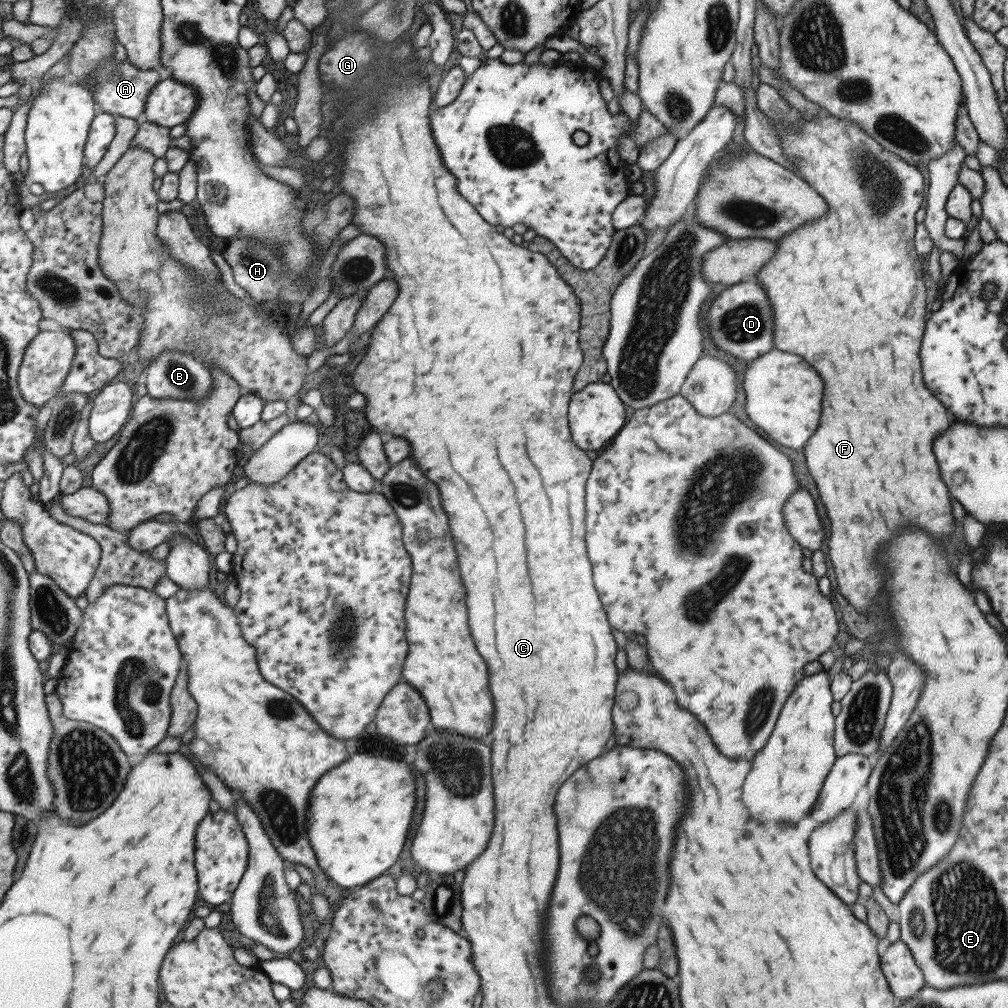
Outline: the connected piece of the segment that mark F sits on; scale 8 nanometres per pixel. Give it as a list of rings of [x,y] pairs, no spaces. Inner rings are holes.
[[[760,82],[756,92],[756,107],[763,113],[768,123],[778,131],[780,136],[779,146],[782,154],[790,164],[796,166],[800,178],[803,179],[817,194],[823,198],[826,204],[826,211],[821,218],[813,219],[813,222],[797,226],[797,230],[789,232],[775,244],[775,254],[763,266],[759,267],[757,273],[757,284],[765,291],[766,297],[770,302],[773,330],[772,343],[776,350],[789,352],[796,356],[801,356],[806,364],[813,366],[813,370],[821,376],[823,380],[823,398],[821,398],[821,420],[813,436],[805,441],[802,450],[805,454],[805,464],[807,470],[815,482],[819,502],[825,508],[827,516],[827,558],[833,566],[835,572],[835,582],[837,590],[849,604],[851,604],[861,614],[869,614],[871,606],[877,602],[877,595],[882,594],[882,576],[884,575],[884,566],[882,562],[876,560],[876,554],[887,546],[887,542],[893,538],[897,528],[905,524],[915,524],[923,528],[925,532],[931,532],[933,538],[946,536],[953,532],[953,518],[951,518],[950,495],[947,494],[935,456],[931,452],[931,440],[939,433],[942,433],[951,422],[949,412],[943,406],[943,403],[923,386],[923,377],[921,376],[921,364],[919,364],[919,344],[923,336],[925,326],[925,282],[923,279],[923,268],[920,259],[915,253],[913,247],[913,238],[916,228],[915,211],[921,206],[923,198],[923,176],[919,170],[911,163],[906,163],[896,154],[885,150],[884,146],[878,145],[859,125],[831,116],[825,112],[818,114],[811,120],[798,118],[797,112],[783,99],[777,90],[770,85]],[[789,112],[794,113],[792,120],[799,119],[800,125],[797,132],[784,131],[781,128],[782,122],[787,120]]]

